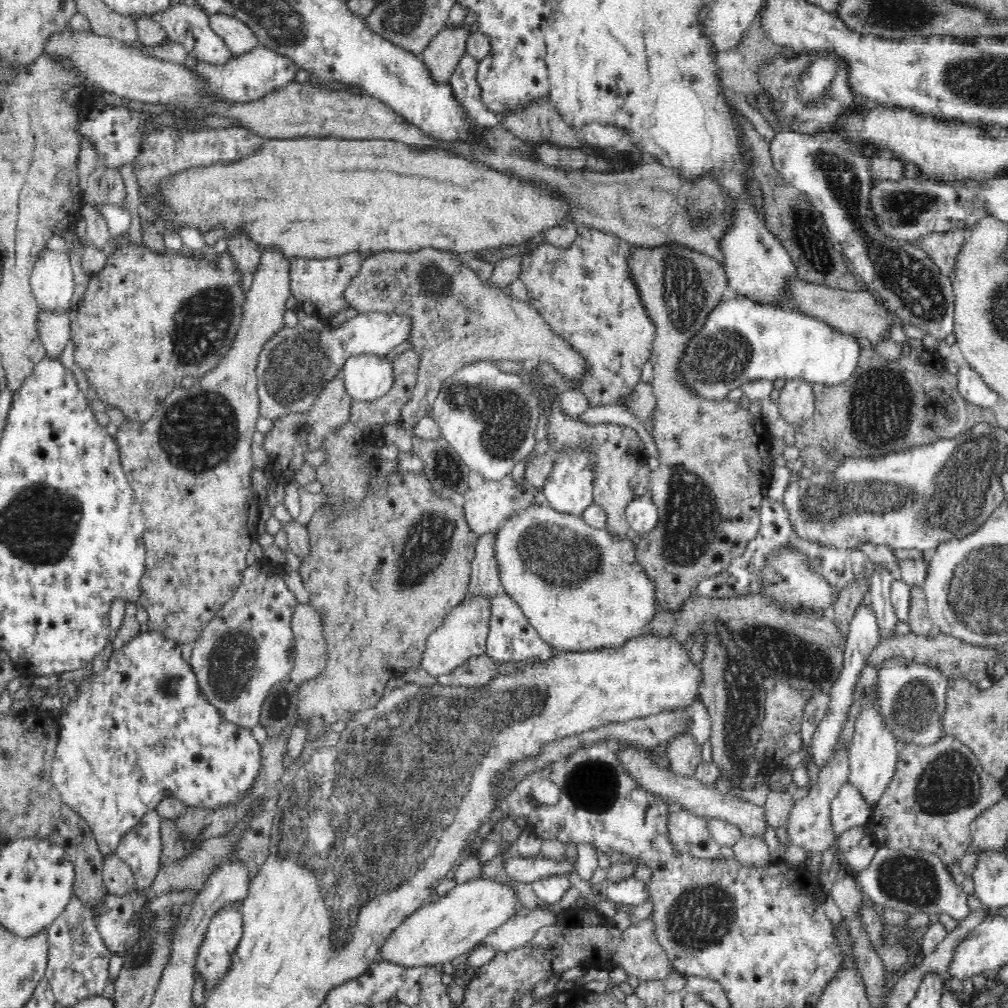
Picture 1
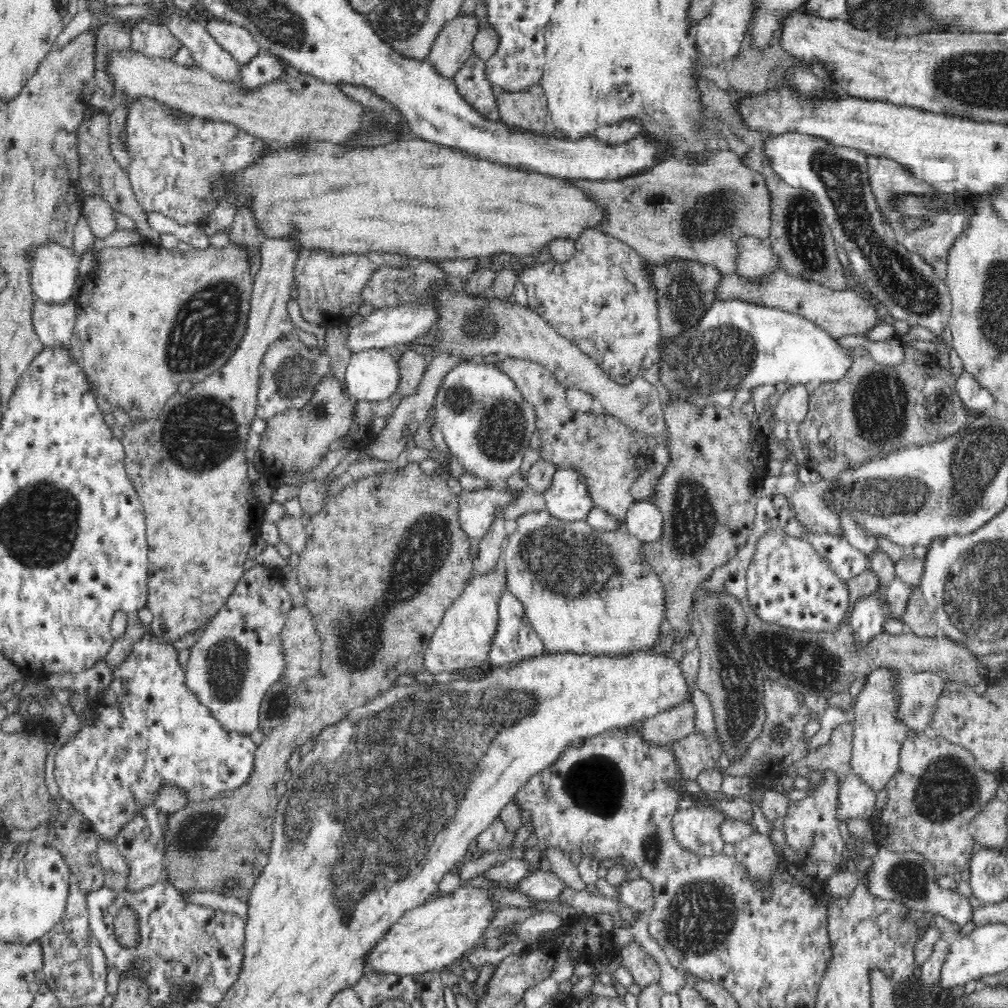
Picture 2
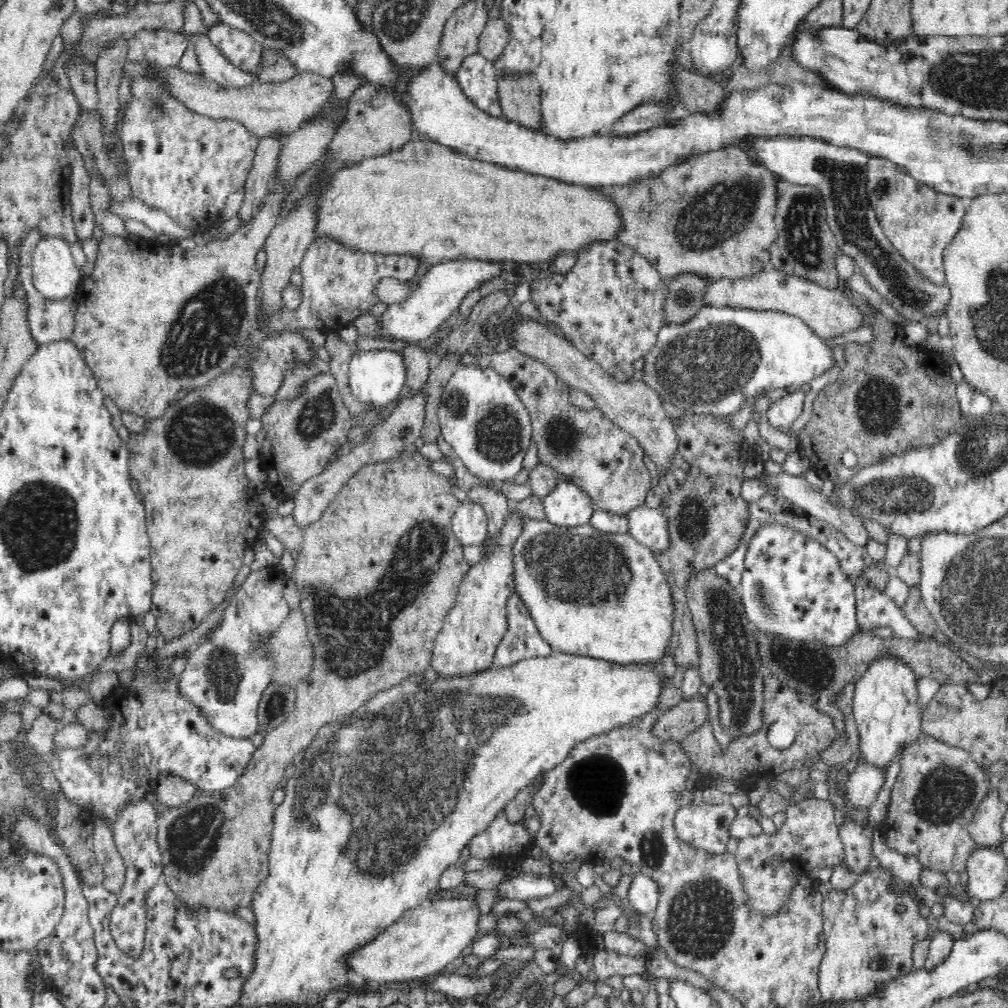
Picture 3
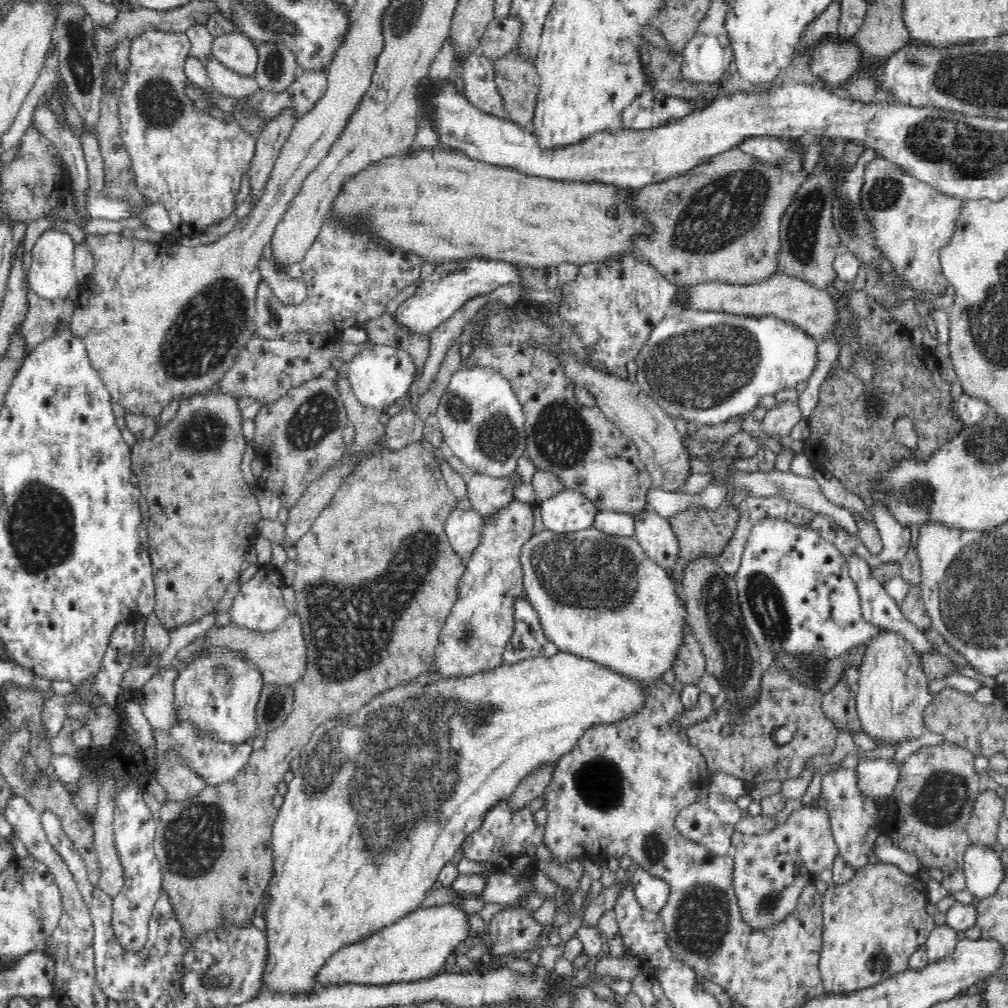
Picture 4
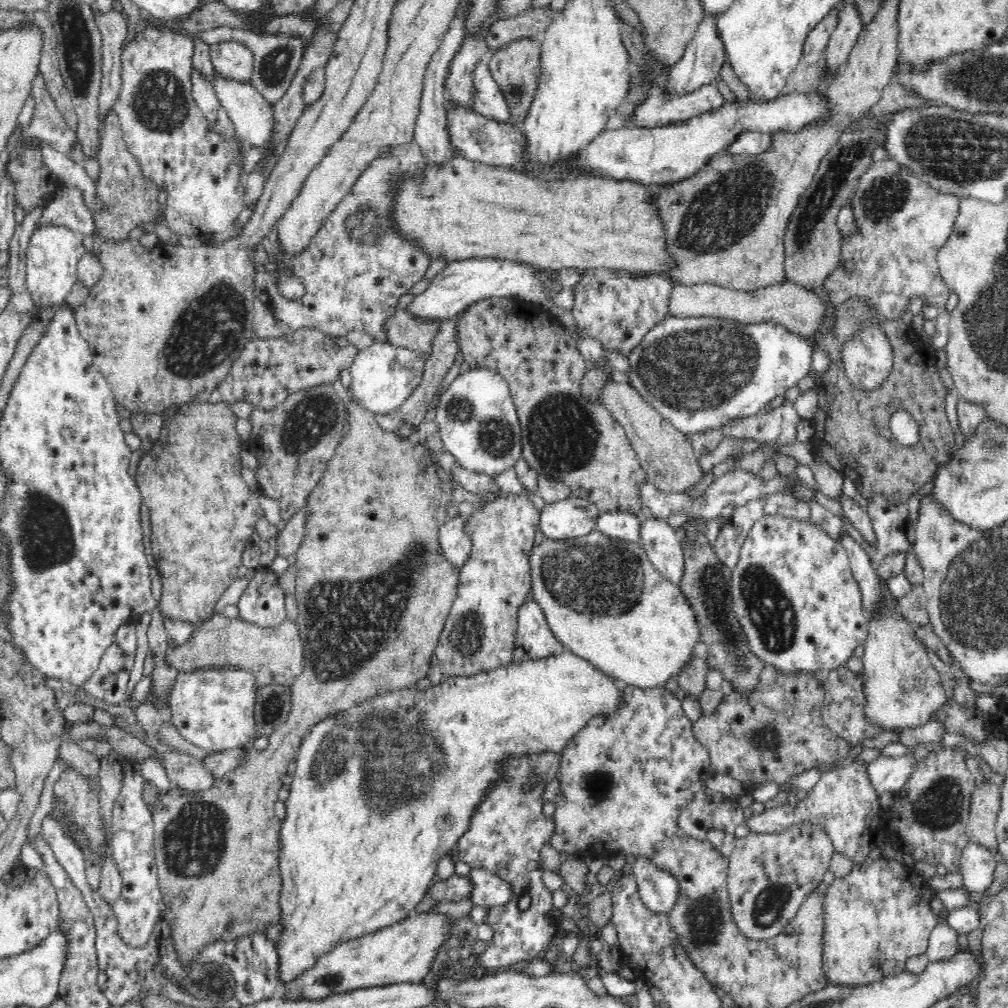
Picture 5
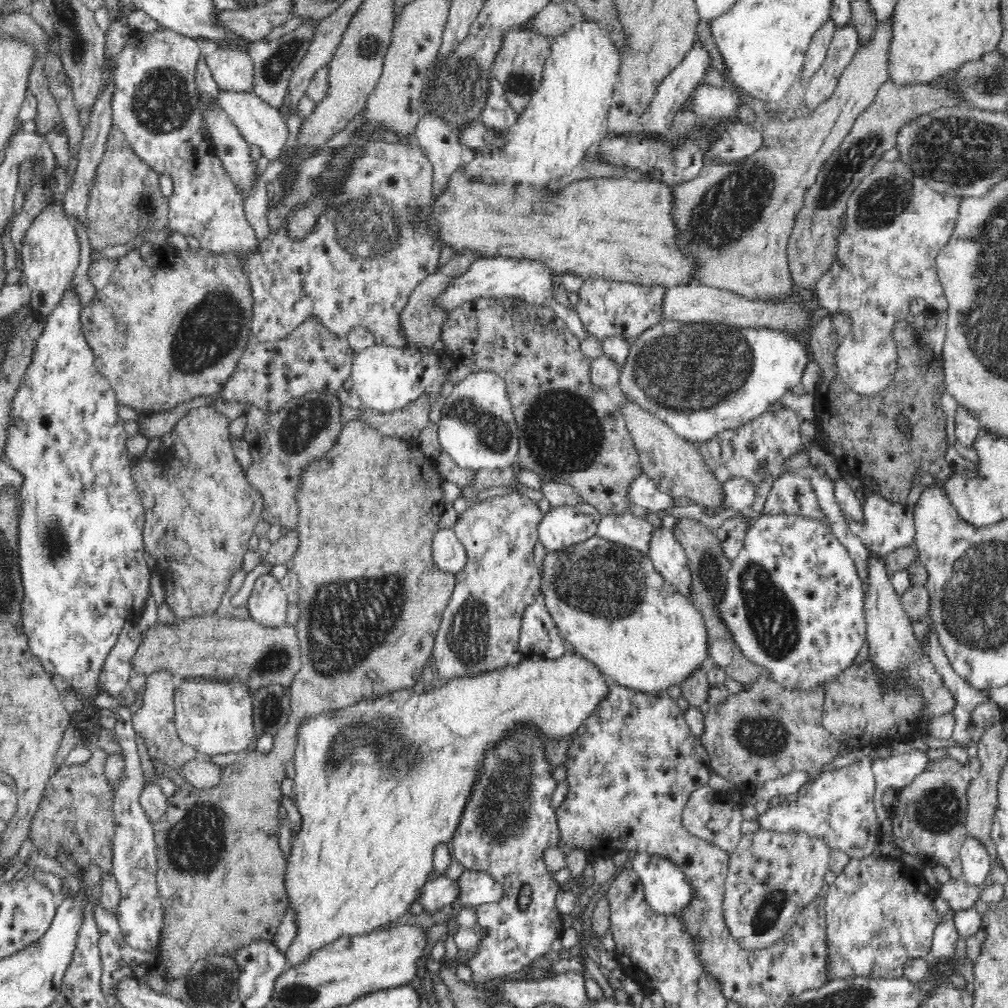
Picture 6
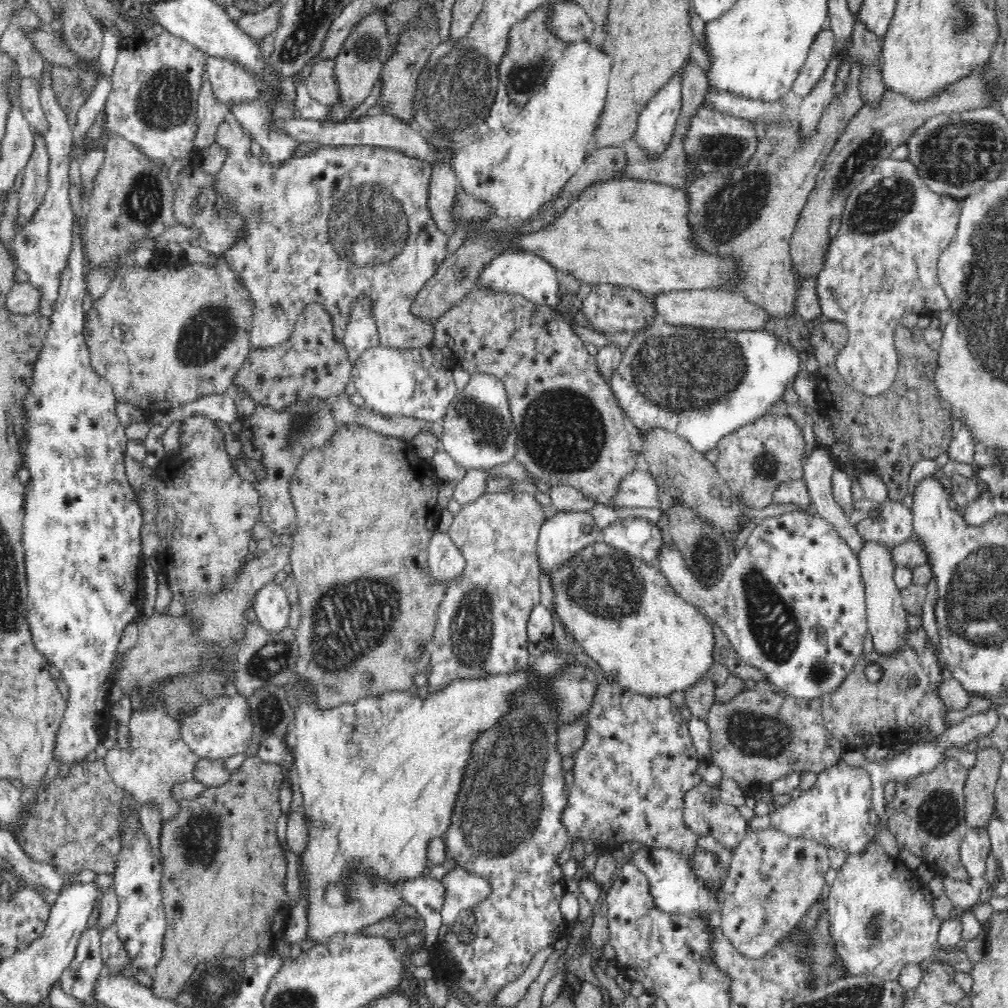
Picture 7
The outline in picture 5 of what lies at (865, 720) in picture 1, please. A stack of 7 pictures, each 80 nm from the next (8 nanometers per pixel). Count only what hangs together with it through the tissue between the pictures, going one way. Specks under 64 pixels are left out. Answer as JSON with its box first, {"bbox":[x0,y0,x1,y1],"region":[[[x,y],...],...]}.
{"bbox":[860,595,948,734],"region":[[[886,595],[884,610],[876,618],[868,618],[868,638],[860,655],[863,664],[861,712],[868,724],[899,734],[904,728],[924,726],[931,718],[931,712],[945,703],[948,690],[941,687],[945,676],[933,669],[924,644],[912,631],[912,624],[901,616],[896,600]]]}

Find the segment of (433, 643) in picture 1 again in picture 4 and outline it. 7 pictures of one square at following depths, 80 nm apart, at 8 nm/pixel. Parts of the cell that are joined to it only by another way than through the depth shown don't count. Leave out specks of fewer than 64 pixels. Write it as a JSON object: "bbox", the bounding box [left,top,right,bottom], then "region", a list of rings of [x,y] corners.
{"bbox":[433,500,532,678],"region":[[[512,500],[494,515],[494,520],[487,517],[483,522],[481,544],[465,559],[466,570],[459,580],[456,602],[439,632],[433,660],[443,678],[472,676],[502,664],[502,648],[515,625],[514,599],[524,598],[519,552],[532,534],[532,506]]]}

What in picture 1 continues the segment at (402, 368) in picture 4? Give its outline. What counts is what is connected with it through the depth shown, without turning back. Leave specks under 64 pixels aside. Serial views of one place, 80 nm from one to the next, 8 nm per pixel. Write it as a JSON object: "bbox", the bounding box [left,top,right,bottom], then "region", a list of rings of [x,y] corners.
{"bbox":[340,356,393,401],"region":[[[351,356],[340,374],[348,397],[356,401],[374,401],[389,392],[393,368],[386,356]]]}

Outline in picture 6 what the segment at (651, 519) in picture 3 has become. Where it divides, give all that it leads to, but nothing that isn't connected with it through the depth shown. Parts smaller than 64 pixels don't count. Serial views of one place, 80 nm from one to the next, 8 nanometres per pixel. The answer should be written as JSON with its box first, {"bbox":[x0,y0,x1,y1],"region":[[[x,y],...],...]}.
{"bbox":[647,525,691,596],"region":[[[655,525],[650,531],[647,555],[654,568],[684,596],[689,596],[691,574],[687,554],[676,539],[673,529]]]}

